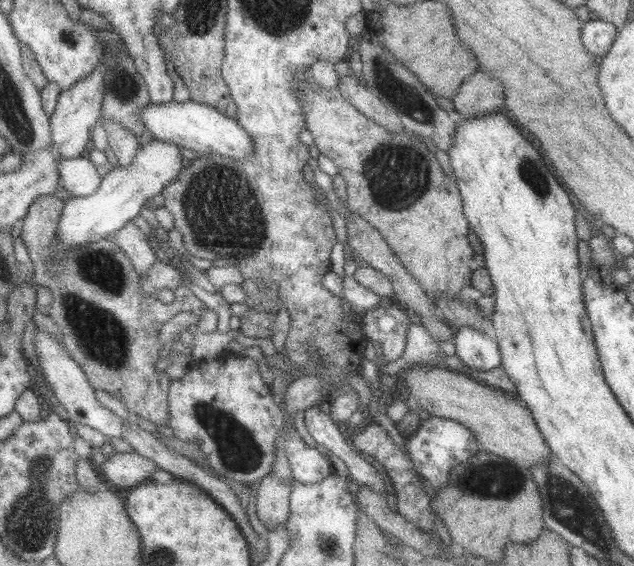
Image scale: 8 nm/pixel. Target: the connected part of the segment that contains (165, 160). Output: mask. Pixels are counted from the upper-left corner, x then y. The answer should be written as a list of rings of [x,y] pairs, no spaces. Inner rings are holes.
[[[154,140],[144,145],[135,163],[128,167],[119,167],[108,172],[97,194],[90,197],[69,199],[60,222],[60,249],[70,251],[86,245],[96,245],[99,241],[111,239],[118,230],[123,230],[132,218],[142,216],[142,210],[148,200],[164,195],[164,191],[184,172],[182,146],[173,142]]]

